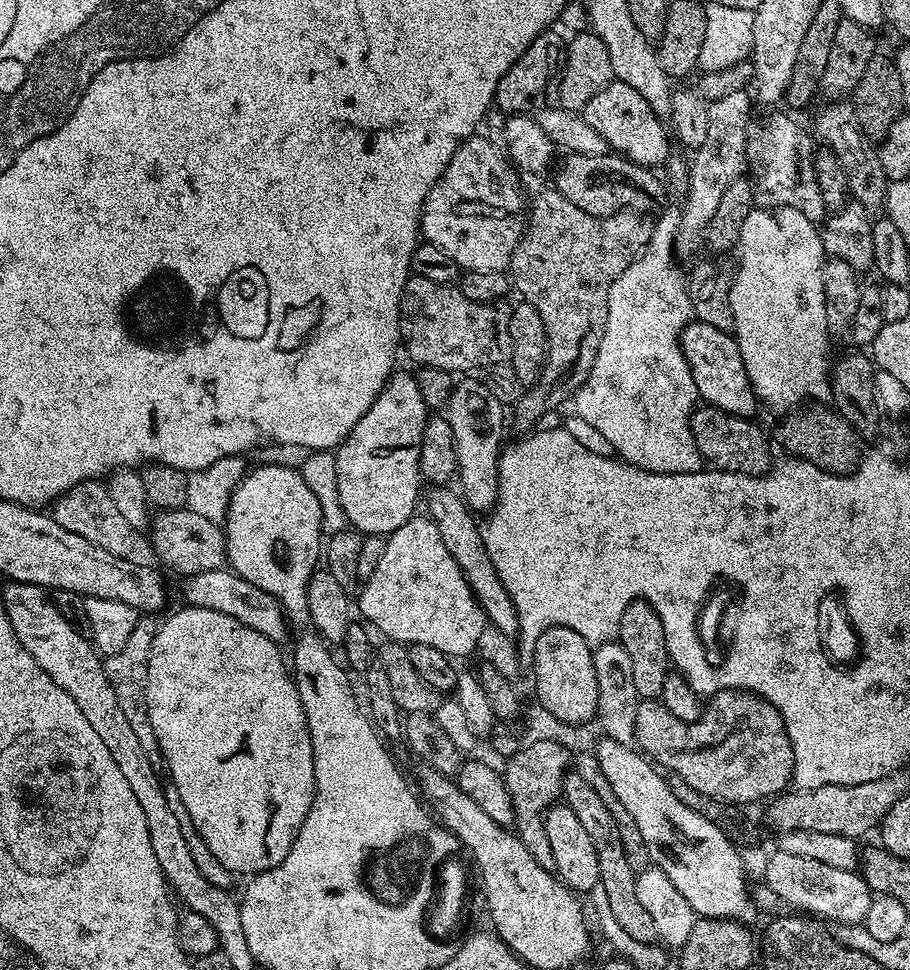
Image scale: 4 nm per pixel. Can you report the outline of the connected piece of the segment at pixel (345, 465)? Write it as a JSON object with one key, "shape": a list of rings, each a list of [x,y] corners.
{"shape":[[[396,370],[370,410],[358,418],[350,434],[335,449],[338,498],[355,531],[387,538],[417,511],[416,499],[422,496],[420,443],[429,419],[430,410],[418,390],[415,375]]]}

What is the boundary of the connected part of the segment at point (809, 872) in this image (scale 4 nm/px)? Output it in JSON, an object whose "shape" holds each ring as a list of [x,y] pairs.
{"shape":[[[779,850],[764,864],[763,883],[774,890],[777,901],[789,904],[789,909],[800,914],[807,914],[821,921],[832,920],[837,924],[859,924],[870,910],[873,893],[859,871],[838,870],[826,866],[826,862],[814,862],[814,858],[801,858],[798,854],[788,854]]]}

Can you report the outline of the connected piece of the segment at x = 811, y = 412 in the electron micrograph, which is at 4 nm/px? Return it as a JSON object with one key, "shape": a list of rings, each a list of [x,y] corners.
{"shape":[[[812,402],[807,406],[797,407],[795,411],[785,415],[781,420],[784,421],[777,426],[776,436],[784,443],[784,448],[788,451],[785,453],[808,460],[814,466],[827,472],[841,474],[847,473],[849,469],[860,463],[862,437],[859,432],[852,429],[850,422],[846,422],[846,418],[840,416],[835,407]]]}

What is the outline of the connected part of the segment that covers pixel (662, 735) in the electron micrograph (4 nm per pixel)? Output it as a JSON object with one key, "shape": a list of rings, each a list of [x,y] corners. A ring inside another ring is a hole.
{"shape":[[[727,688],[724,692],[716,693],[707,701],[700,719],[689,724],[674,718],[674,714],[670,714],[659,699],[640,700],[634,714],[632,738],[635,747],[665,773],[683,778],[694,786],[694,790],[698,790],[698,794],[706,794],[724,804],[748,806],[744,804],[775,798],[789,787],[794,774],[794,749],[790,746],[790,738],[778,710],[762,696],[738,688]]]}

